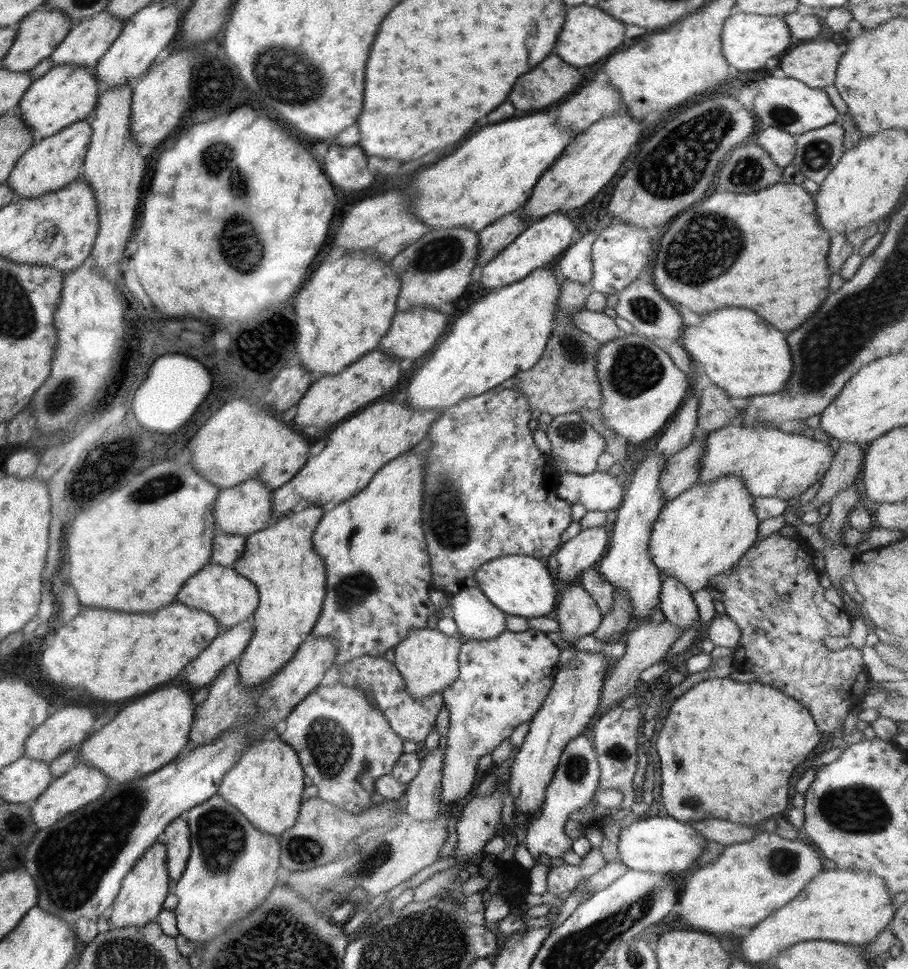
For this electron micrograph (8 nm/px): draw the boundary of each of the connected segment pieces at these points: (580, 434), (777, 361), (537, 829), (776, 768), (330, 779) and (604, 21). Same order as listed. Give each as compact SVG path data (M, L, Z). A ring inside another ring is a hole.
M579 412L559 414L553 417L545 432L551 444L551 453L548 457L556 461L559 475L567 472L585 475L597 470L600 454L606 450L606 441L590 423L582 419Z
M722 308L702 318L698 326L686 326L679 339L697 372L704 372L730 397L750 398L778 392L793 368L786 338L756 312L746 308Z
M576 736L564 747L552 780L544 793L544 803L537 812L538 816L536 813L536 818L528 826L524 842L533 857L542 853L550 857L560 857L566 851L572 851L573 841L564 832L564 826L569 814L587 808L596 799L599 776L599 762L592 740L588 740L586 736Z
M746 677L704 680L672 704L664 726L656 738L662 775L663 815L682 822L722 818L736 824L756 825L788 806L788 778L794 766L804 763L821 740L807 706L772 686Z
M340 682L333 686L320 685L304 698L285 718L277 733L298 755L308 783L318 787L318 798L349 813L361 813L364 809L378 806L372 800L376 779L391 774L400 758L403 740L390 728L381 710L372 706L362 690L348 688Z
M576 6L570 8L566 14L566 22L564 28L558 36L558 40L554 46L554 52L564 58L568 64L572 66L588 66L598 62L604 56L613 54L614 50L622 44L624 40L624 24L618 22L616 18L608 16L606 12L592 8L592 6Z

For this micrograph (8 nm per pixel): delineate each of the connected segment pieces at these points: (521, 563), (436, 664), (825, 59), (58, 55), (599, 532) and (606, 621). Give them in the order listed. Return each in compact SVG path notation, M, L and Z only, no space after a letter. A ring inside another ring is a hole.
M510 555L496 557L479 566L475 572L477 587L482 590L488 600L512 616L523 616L530 620L541 621L546 614L552 612L558 603L560 592L554 588L554 582L545 559L541 560L526 555Z
M428 626L412 628L408 636L395 646L394 658L396 669L406 682L408 693L418 701L436 693L443 693L446 687L458 678L458 658L463 637L461 635L446 636L439 630Z
M808 42L790 50L780 62L780 70L788 78L795 78L810 88L823 89L835 84L835 76L841 52L839 44Z
M103 10L73 25L49 56L54 65L68 64L95 70L108 47L118 38L126 20Z
M603 526L581 530L567 542L560 544L555 552L558 563L558 578L562 584L580 582L582 572L593 567L608 546L608 532Z
M614 586L614 603L610 613L603 616L600 626L592 633L599 642L611 642L629 629L631 619L631 604L628 593L621 586Z

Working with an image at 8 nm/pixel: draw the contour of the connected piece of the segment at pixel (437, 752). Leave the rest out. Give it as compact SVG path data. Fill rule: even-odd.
M442 747L431 749L421 760L420 770L416 777L406 785L406 812L414 820L435 820L441 815L442 805L440 796L442 796L441 780L443 777L443 766L445 759L445 750Z

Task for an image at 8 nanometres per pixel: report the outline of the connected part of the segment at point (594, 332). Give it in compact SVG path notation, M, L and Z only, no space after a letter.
M586 308L577 311L576 314L572 314L574 327L602 343L614 340L624 334L616 326L615 320L604 313Z

